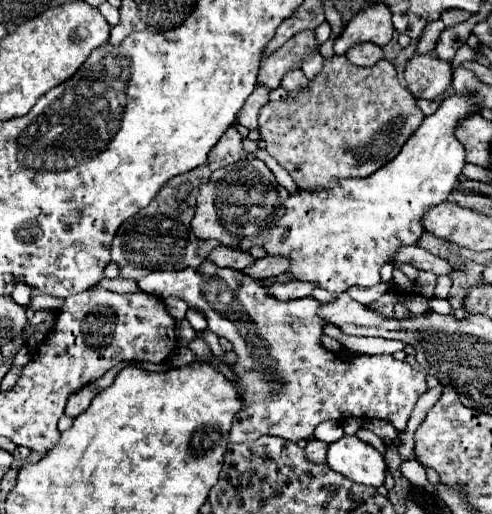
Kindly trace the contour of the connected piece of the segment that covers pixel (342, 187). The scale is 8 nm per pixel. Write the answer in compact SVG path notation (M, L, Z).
M452 94L450 98L446 98L446 100L442 102L442 106L440 106L432 116L426 116L426 118L424 118L422 126L408 138L408 142L402 146L402 150L398 152L398 156L396 156L394 160L390 160L388 164L384 164L380 170L376 170L372 176L368 176L368 178L336 178L336 180L332 180L326 188L298 190L296 194L290 194L288 200L284 202L284 206L286 206L284 216L268 230L270 236L268 236L268 240L264 242L266 254L268 254L268 256L284 256L284 258L288 258L288 260L290 260L290 266L288 266L286 274L290 274L294 280L300 280L300 282L314 282L314 284L318 284L318 288L324 288L324 290L328 290L328 292L332 292L332 294L346 292L350 286L374 286L374 284L380 284L380 268L382 268L384 264L388 264L388 262L392 262L392 256L394 256L402 246L418 244L420 236L426 232L422 220L424 220L428 208L432 208L432 206L436 206L436 204L442 204L442 202L446 202L446 200L450 198L450 192L452 192L454 184L458 182L458 176L460 176L460 172L462 172L462 166L466 164L466 160L464 160L466 150L464 150L464 146L456 140L454 130L456 130L458 122L464 120L464 118L468 118L470 114L472 114L472 96L470 96L470 94Z

